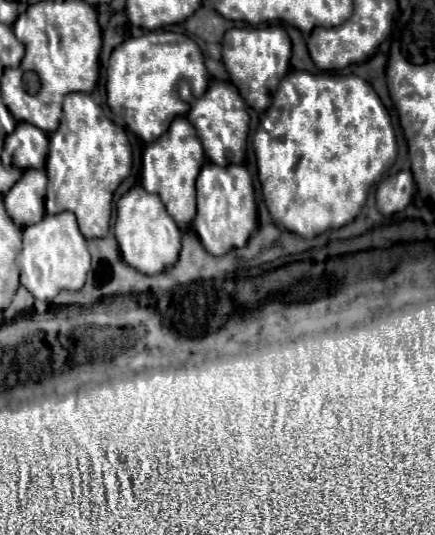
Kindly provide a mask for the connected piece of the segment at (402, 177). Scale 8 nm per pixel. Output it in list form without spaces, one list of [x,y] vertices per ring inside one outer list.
[[[401,170],[393,176],[387,176],[375,192],[377,210],[381,214],[395,214],[401,212],[415,194],[415,182],[409,170]]]

